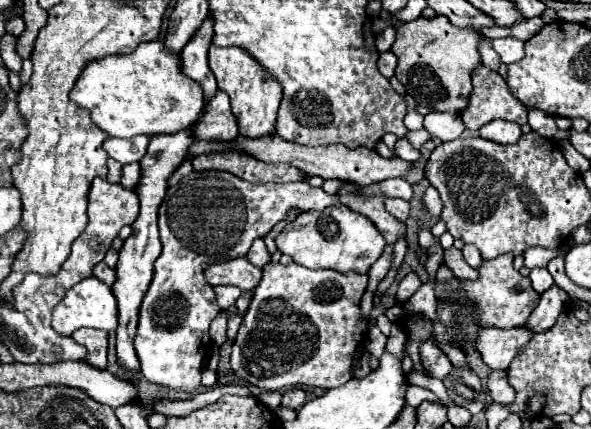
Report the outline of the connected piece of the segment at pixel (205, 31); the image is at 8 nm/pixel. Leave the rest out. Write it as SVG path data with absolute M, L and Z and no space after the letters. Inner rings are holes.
M208 16L202 22L202 26L194 32L192 40L182 48L182 72L202 86L206 102L218 90L216 78L214 78L212 70L208 68L210 44L212 44L212 18Z

